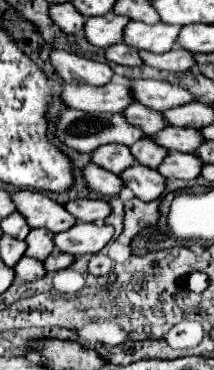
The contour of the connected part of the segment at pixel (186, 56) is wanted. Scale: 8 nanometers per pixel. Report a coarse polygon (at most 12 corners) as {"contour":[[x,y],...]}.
{"contour":[[184,48],[164,54],[140,52],[144,64],[158,70],[186,72],[196,66]]}

